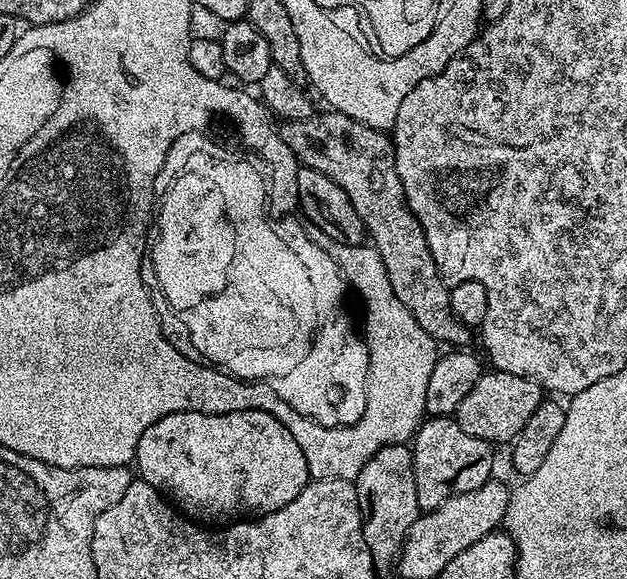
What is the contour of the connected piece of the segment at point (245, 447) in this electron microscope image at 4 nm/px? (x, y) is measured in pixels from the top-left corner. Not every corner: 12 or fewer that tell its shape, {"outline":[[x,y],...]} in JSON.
{"outline":[[267,411],[167,415],[140,480],[197,523],[274,513],[311,480]]}

